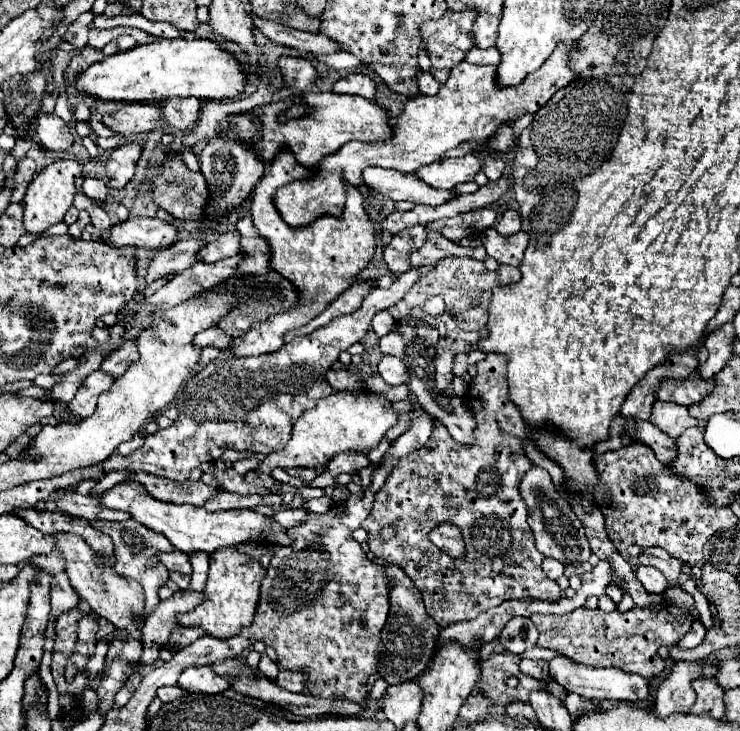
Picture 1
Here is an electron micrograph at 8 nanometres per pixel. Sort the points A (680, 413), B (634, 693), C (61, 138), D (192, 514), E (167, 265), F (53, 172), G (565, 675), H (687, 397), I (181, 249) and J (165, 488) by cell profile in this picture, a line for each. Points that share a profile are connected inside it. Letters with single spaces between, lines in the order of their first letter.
A
B G
C
D
E I
F
H
J

